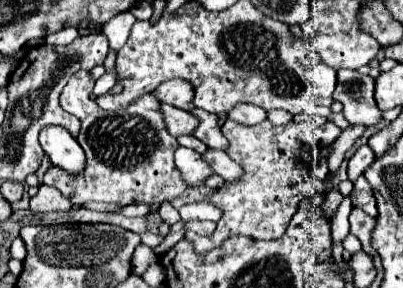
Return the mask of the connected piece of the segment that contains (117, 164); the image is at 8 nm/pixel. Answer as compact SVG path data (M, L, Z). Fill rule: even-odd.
M82 71L70 77L60 95L60 105L82 121L78 141L88 159L86 169L82 175L70 177L52 165L44 175L44 185L56 187L74 205L82 205L84 201L118 203L122 207L130 203L146 203L152 207L150 213L156 213L164 201L172 201L184 191L184 181L174 165L174 151L180 145L176 137L166 131L160 101L150 95L142 97L142 101L134 101L134 105L126 109L106 113L96 105L92 89L94 79L88 71Z

